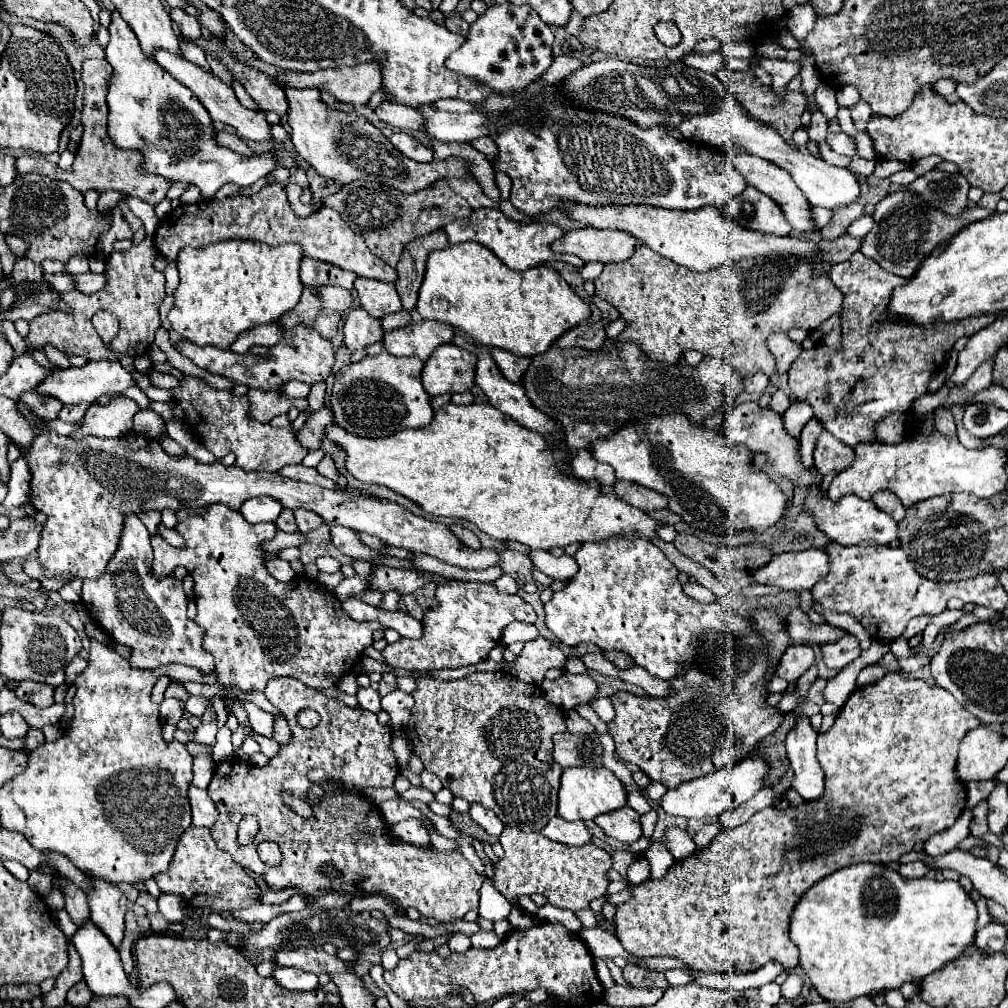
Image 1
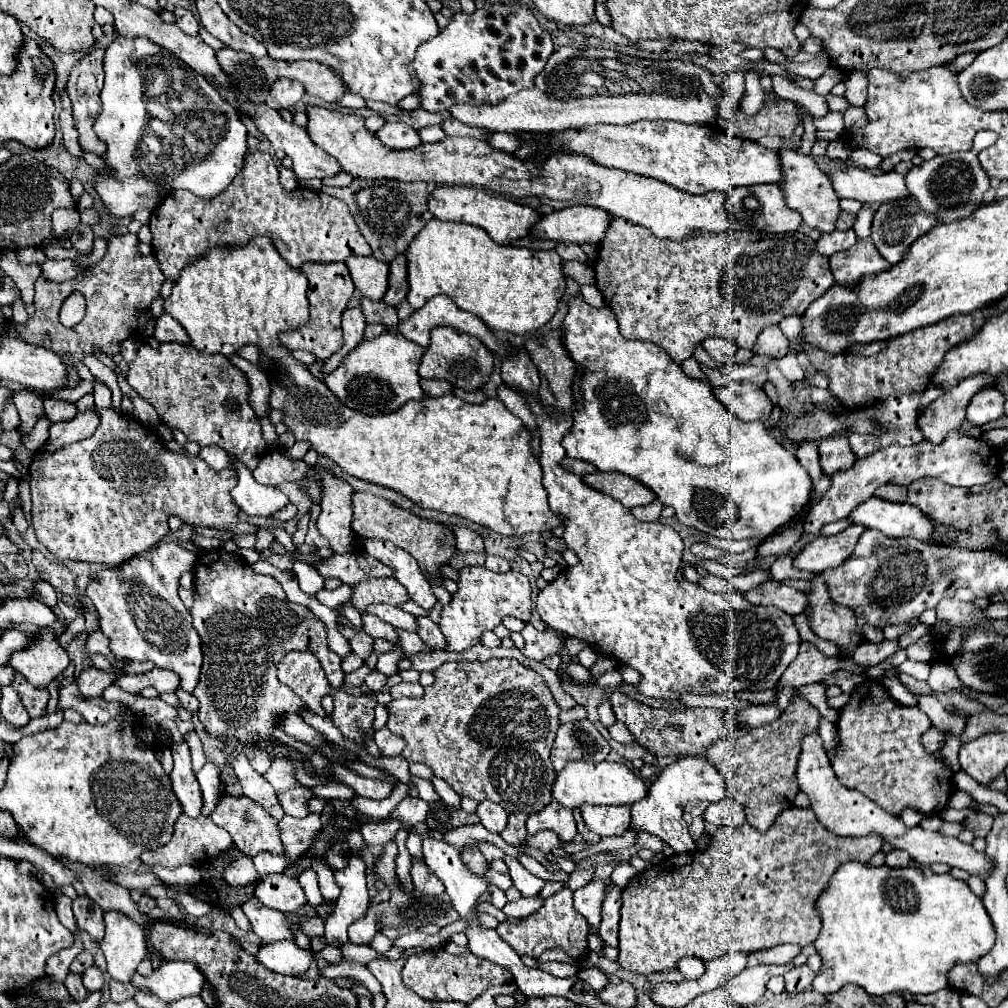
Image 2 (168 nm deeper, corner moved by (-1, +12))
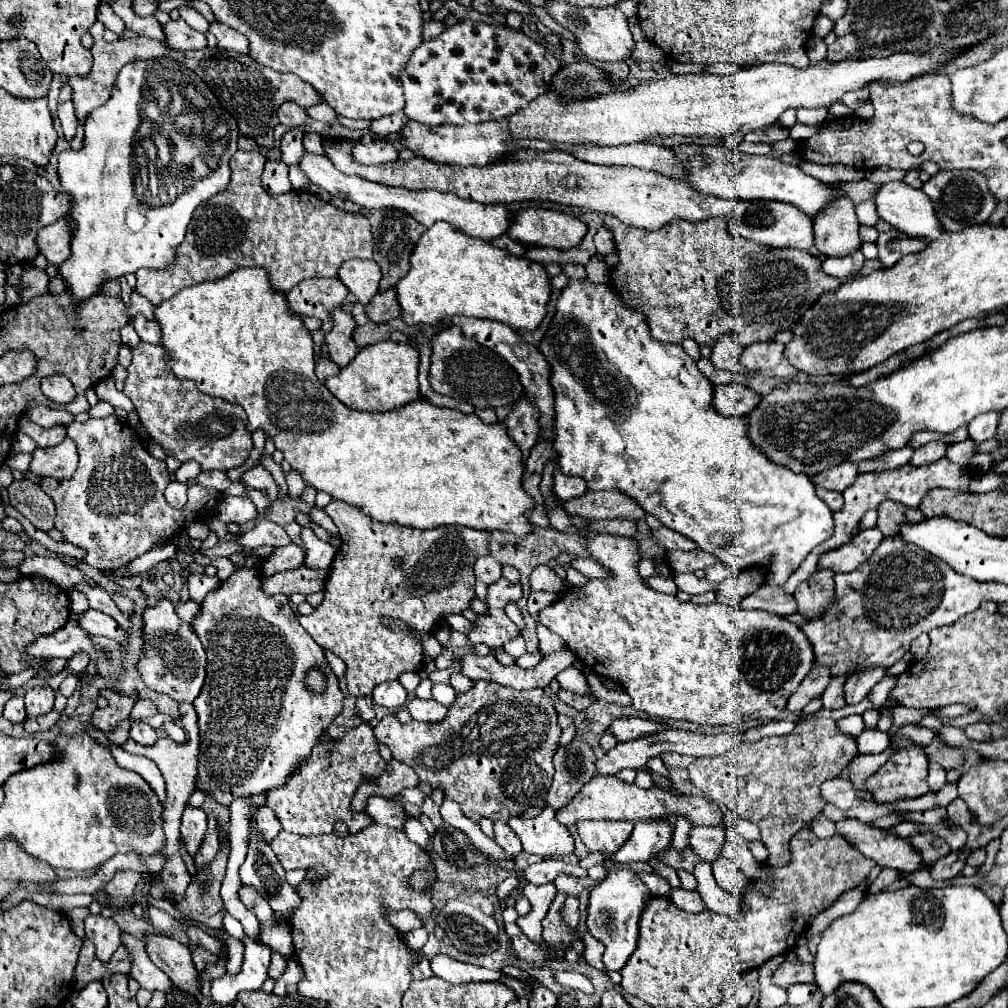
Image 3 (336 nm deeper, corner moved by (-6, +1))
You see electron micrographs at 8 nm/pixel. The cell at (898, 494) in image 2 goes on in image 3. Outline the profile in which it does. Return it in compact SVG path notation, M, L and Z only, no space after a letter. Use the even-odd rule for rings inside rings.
M885 500L879 504L879 520L877 528L885 534L885 538L895 538L901 532L903 524L915 524L921 522L925 516L919 508L907 508L901 504L895 504L893 500Z

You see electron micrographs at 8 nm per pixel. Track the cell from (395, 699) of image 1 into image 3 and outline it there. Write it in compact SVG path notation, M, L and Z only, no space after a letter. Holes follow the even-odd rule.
M415 698L407 704L407 710L411 712L413 720L419 720L419 722L429 722L429 724L435 724L437 720L443 720L447 716L447 708L437 704L435 700L421 700L421 698Z

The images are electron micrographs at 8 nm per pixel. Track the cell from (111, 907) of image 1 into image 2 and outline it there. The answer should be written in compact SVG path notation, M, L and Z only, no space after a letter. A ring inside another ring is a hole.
M118 911L104 913L104 925L106 935L100 941L100 949L108 961L108 973L112 979L128 983L138 963L148 957L146 931Z

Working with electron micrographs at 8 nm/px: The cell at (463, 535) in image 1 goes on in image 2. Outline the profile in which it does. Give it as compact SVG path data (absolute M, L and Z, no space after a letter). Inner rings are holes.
M454 527L454 535L456 535L456 549L460 549L460 551L478 553L484 549L482 537L468 527Z

